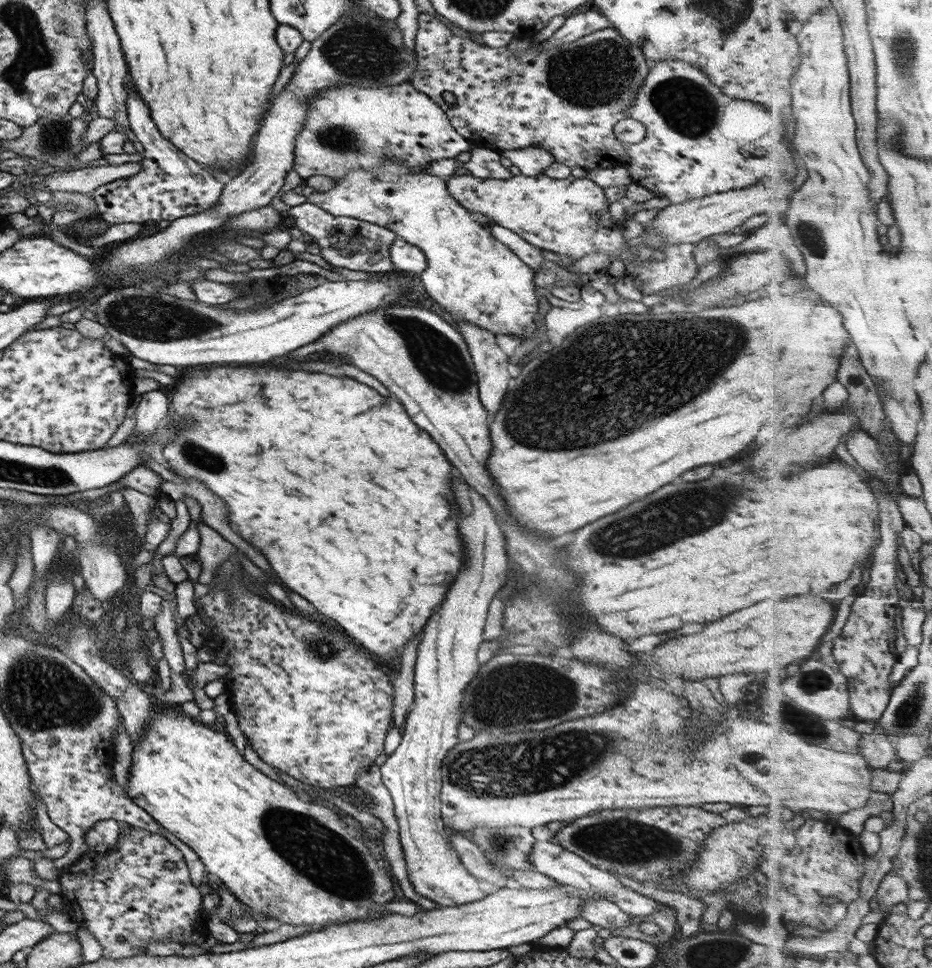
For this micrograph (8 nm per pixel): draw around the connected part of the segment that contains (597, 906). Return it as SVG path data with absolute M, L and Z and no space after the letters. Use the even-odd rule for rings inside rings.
M603 898L586 900L582 904L579 916L583 920L589 921L592 925L601 926L605 930L612 930L618 928L621 930L630 923L630 916L625 914L616 904Z

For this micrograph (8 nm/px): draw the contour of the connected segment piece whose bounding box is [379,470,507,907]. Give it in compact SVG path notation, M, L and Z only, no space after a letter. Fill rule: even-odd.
M457 470L451 474L455 480L451 482L455 490L455 502L461 510L457 532L465 544L467 562L445 594L445 600L423 628L413 668L412 707L402 724L399 746L379 767L381 782L394 804L408 881L415 893L429 898L439 907L459 906L485 898L476 878L464 869L447 840L438 796L442 760L459 742L456 726L460 722L462 694L479 668L475 652L481 642L487 604L501 588L507 568L503 536L491 514L491 508L465 482L461 482Z

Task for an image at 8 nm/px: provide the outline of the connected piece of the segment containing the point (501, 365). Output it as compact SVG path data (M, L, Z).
M460 318L455 319L455 322L455 328L464 338L474 364L479 402L489 414L495 414L501 406L509 382L507 356L495 343L495 334L492 332Z

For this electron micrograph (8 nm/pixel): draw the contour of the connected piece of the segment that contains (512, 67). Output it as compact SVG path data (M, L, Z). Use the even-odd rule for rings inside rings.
M419 13L417 15L417 30L415 35L415 59L416 69L412 74L409 82L414 89L426 94L439 108L445 113L445 117L450 122L451 128L459 134L471 147L487 148L495 152L503 152L507 150L521 150L521 148L541 148L543 152L547 150L549 156L553 156L553 160L559 164L570 166L579 166L586 171L600 168L613 168L616 166L626 168L626 160L629 160L626 152L626 144L622 144L613 136L612 129L614 124L627 118L624 116L624 110L630 105L630 102L635 98L637 89L641 86L645 75L650 68L649 62L644 59L641 51L635 48L629 41L625 40L617 30L611 26L598 30L592 34L582 36L569 44L562 44L557 48L548 48L540 50L543 42L533 41L533 34L529 36L530 43L522 53L509 54L507 47L489 47L479 45L465 37L453 35L445 25L440 23L431 15Z

